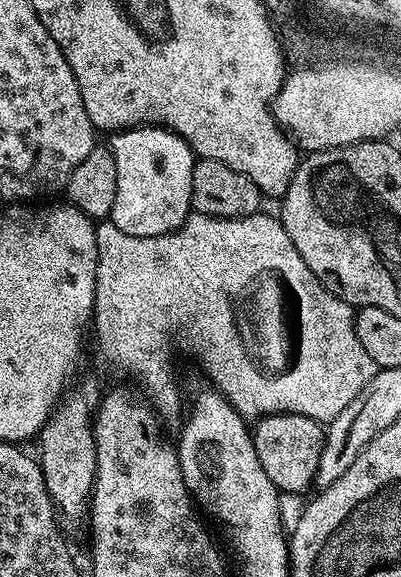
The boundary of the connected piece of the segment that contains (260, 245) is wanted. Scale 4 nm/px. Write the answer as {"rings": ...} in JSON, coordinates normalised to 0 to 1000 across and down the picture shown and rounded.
{"rings":[[[479,369],[466,374],[466,381],[446,392],[444,400],[429,407],[404,407],[401,411],[322,411],[322,404],[302,404],[292,390],[274,383],[257,383],[237,395],[242,411],[242,459],[252,459],[252,484],[272,484],[297,477],[297,501],[287,497],[257,497],[252,504],[297,504],[302,511],[302,581],[297,581],[297,619],[292,619],[292,640],[317,650],[329,650],[337,657],[357,662],[357,671],[369,679],[387,671],[387,636],[377,636],[377,594],[397,601],[397,594],[426,594],[426,581],[456,581],[476,601],[486,601],[484,627],[496,627],[506,634],[506,643],[529,657],[534,669],[561,690],[591,709],[591,716],[618,730],[643,730],[658,726],[663,719],[708,719],[731,716],[751,723],[788,726],[793,733],[818,735],[910,667],[920,667],[925,655],[935,652],[938,633],[930,619],[910,612],[910,603],[900,600],[900,591],[890,584],[885,568],[885,539],[873,525],[835,513],[808,490],[761,459],[751,438],[721,418],[721,404],[711,404],[706,388],[696,385],[683,371],[663,373],[613,373],[599,380],[554,380],[526,373],[499,373]]]}

